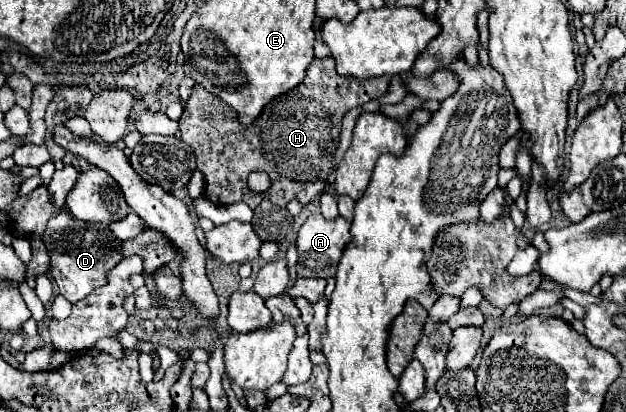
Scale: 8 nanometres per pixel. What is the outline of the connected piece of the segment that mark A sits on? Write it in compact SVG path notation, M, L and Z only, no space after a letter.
M311 213L307 221L303 223L295 245L299 251L299 261L297 261L297 275L299 277L315 277L315 279L329 279L335 277L337 263L345 251L345 245L351 241L349 233L351 223L345 221L343 217L337 217L335 221L327 221L321 213Z

